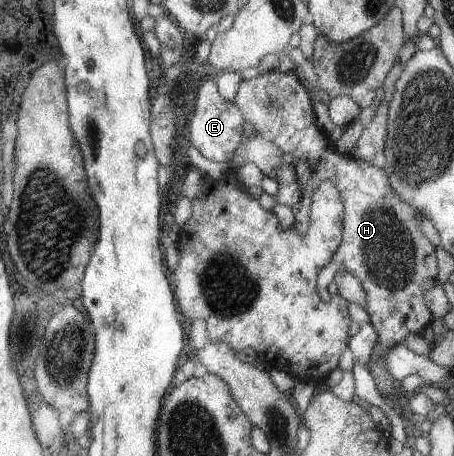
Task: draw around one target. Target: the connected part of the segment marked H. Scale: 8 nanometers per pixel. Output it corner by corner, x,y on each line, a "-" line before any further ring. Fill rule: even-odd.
268,71
251,79
241,79
232,99
242,113
243,122
256,126
259,135
282,152
294,170
294,181
301,188
300,208
294,215
293,227
306,233
309,226
309,203
314,190
322,182
330,181
341,192
345,204
346,227
341,246
337,248
334,264
321,269
318,288
325,291
334,275
350,273
360,281
366,293
364,311
370,318
378,339
372,349
372,361
366,363
377,392
381,395
397,392
396,382
382,367
382,357
390,347
401,343
408,333
420,333
431,321
428,309
422,303
422,293
434,285
436,259
434,247
420,231
420,213
402,202
390,187
384,169
373,167
355,156
338,155
323,129
316,125
316,115
310,99
292,71
-
284,101
284,117
276,117
274,103

